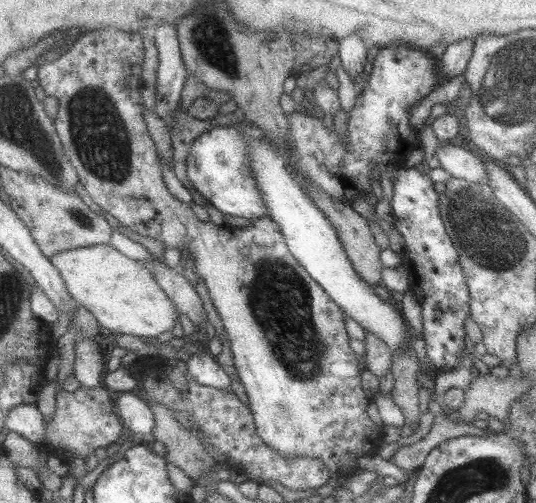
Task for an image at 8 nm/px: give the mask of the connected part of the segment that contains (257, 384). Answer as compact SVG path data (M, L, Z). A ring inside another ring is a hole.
M101 29L91 30L89 33L81 33L73 46L57 59L47 61L39 66L36 72L34 84L38 84L43 89L45 96L53 96L59 105L58 111L54 117L54 130L59 138L63 154L67 156L67 161L71 162L79 183L83 185L85 191L89 194L92 201L97 204L102 210L109 213L117 219L122 225L139 233L139 235L147 235L153 237L154 240L163 242L167 249L180 249L185 245L188 257L192 256L195 273L199 277L209 294L211 303L218 313L221 323L224 327L224 333L230 343L230 351L232 353L235 373L239 381L243 384L244 393L247 395L248 408L252 413L254 426L256 427L257 435L262 439L262 443L267 445L273 452L292 456L293 458L318 458L325 465L328 473L337 474L340 470L343 473L351 472L356 467L358 457L364 457L368 454L375 454L378 446L382 446L382 425L375 424L369 420L365 409L371 399L368 399L361 388L361 378L359 374L359 363L355 359L355 353L349 348L348 335L344 328L343 311L341 308L331 301L331 298L323 291L323 288L309 277L305 268L297 264L297 261L291 256L291 252L287 249L277 224L271 221L266 215L260 218L251 218L251 224L242 229L236 229L237 233L233 233L233 229L225 229L225 227L214 225L212 223L200 221L188 204L181 203L179 199L173 197L161 177L160 157L156 151L155 144L151 137L145 117L143 117L143 105L141 98L142 82L141 70L144 60L144 48L142 47L142 38L139 33L129 33L120 31L119 29Z

